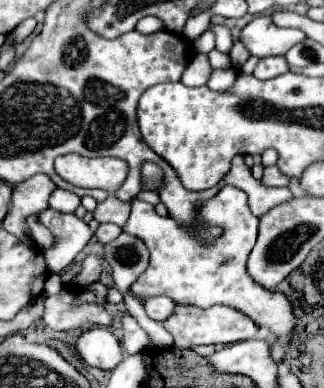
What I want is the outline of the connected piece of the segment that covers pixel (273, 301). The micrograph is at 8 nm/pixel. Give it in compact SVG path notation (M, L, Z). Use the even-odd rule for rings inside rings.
M225 186L223 190L219 190L211 200L207 200L205 204L201 204L201 212L197 214L197 220L191 226L183 226L179 224L175 218L171 216L159 216L155 212L153 204L141 202L141 200L133 200L131 202L131 216L129 222L125 224L125 232L141 238L147 248L149 248L149 266L147 270L135 280L135 284L131 284L131 294L135 298L147 300L151 296L169 296L173 298L177 304L191 304L197 308L209 308L213 304L223 304L223 306L231 306L243 314L247 314L247 318L251 318L255 322L257 328L267 328L273 336L271 340L271 356L281 362L289 344L291 344L291 336L293 336L293 328L295 328L295 314L293 314L293 304L291 298L283 292L271 292L267 288L263 288L261 284L255 284L255 280L251 280L249 272L247 272L247 256L251 254L251 248L255 246L257 240L257 226L259 220L251 214L249 206L247 206L247 194L235 186ZM197 222L205 222L207 226L221 226L223 228L223 236L225 238L225 248L221 248L219 238L215 238L213 242L205 242L203 238L199 238L199 228Z

